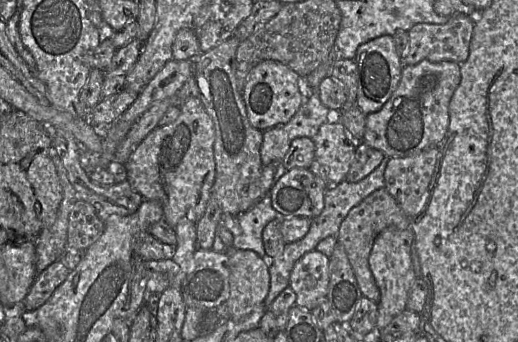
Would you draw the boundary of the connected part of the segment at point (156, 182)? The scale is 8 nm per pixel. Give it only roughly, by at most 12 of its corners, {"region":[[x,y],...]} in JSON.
{"region":[[200,97],[157,126],[127,180],[174,229],[203,216],[215,180],[214,123]]}

